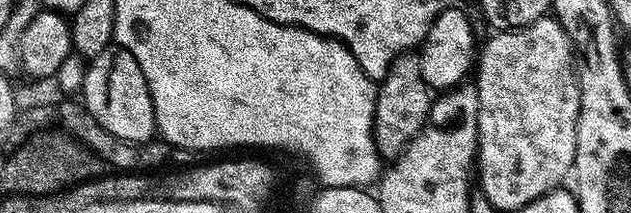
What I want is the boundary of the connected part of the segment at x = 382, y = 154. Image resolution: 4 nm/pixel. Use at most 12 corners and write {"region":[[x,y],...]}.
{"region":[[404,51],[375,92],[375,147],[394,161],[427,124],[433,88]]}

